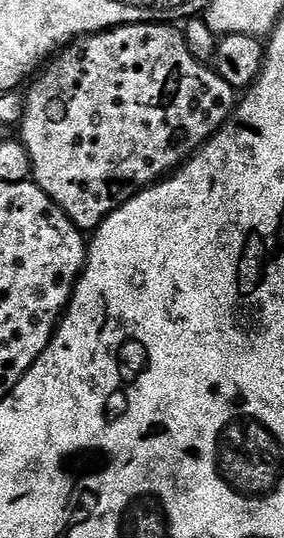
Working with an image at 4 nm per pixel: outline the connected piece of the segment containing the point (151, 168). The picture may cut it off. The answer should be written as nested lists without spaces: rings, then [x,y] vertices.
[[[158,22],[114,26],[111,30],[102,30],[100,34],[88,34],[85,38],[76,38],[71,45],[64,46],[54,55],[53,60],[46,63],[45,69],[26,87],[26,90],[23,117],[18,123],[17,131],[19,130],[18,137],[31,161],[30,177],[36,186],[41,187],[62,208],[69,216],[69,220],[73,220],[75,227],[84,232],[98,230],[103,219],[126,204],[135,195],[137,188],[146,188],[178,170],[199,147],[204,146],[218,130],[223,129],[231,119],[231,111],[237,105],[236,90],[225,84],[225,80],[221,80],[221,76],[217,76],[210,65],[195,59],[193,52],[189,52],[185,44],[182,29]]]

